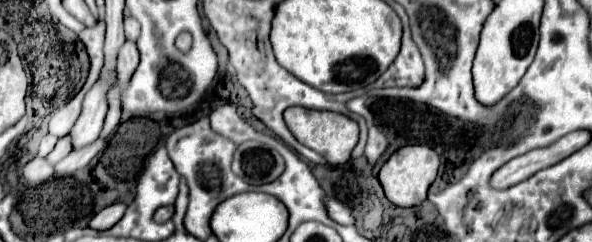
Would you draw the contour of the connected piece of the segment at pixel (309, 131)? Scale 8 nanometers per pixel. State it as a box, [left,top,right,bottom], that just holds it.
[283,106,359,164]

